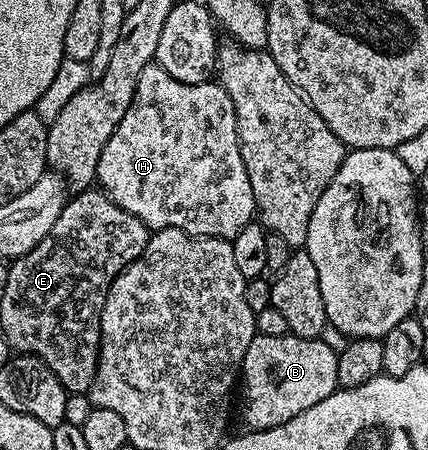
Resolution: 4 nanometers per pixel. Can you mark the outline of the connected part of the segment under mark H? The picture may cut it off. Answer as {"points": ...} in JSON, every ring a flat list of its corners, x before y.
{"points":[[149,64,145,71,141,71,141,79,137,83,137,91,133,95,133,103,129,103,129,111,125,111,125,119,117,123,117,131,109,135,109,143,105,143,105,151,101,151,101,159,97,163,95,172,98,188,107,194,117,207,129,211,129,215,137,215,147,225,148,229,180,229,192,233,195,237,226,237,228,239,237,235,241,227,245,227,256,216,253,187,249,183,249,175,245,171,245,159,241,159,241,147,237,135,237,115,233,111,233,99,223,90,223,86,211,81,202,81,200,85,181,83,169,75,157,64]]}

